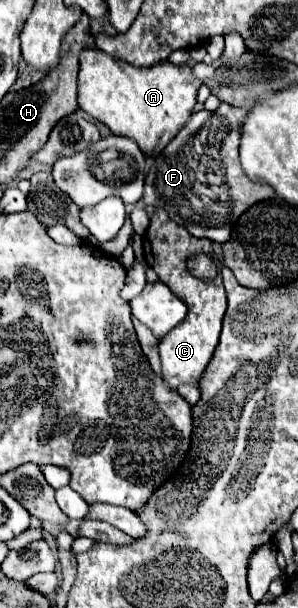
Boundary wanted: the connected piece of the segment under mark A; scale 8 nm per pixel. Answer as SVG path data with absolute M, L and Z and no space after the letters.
M88 48L80 52L80 74L78 74L78 106L94 116L96 120L104 122L112 134L116 136L128 136L134 138L140 146L142 152L152 154L156 150L164 150L166 144L178 134L178 130L188 122L192 116L192 108L196 106L196 92L200 88L200 80L194 78L192 68L188 64L176 66L168 60L150 66L150 68L136 68L128 62L120 62L118 58L112 58L110 54L98 50L98 48Z

